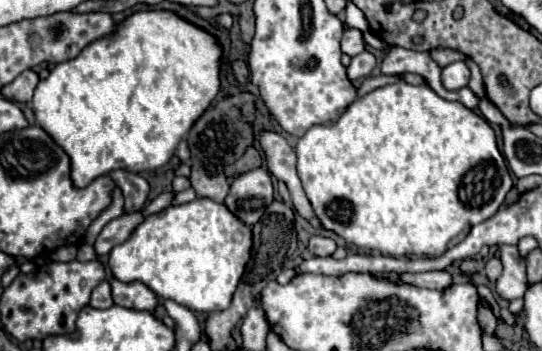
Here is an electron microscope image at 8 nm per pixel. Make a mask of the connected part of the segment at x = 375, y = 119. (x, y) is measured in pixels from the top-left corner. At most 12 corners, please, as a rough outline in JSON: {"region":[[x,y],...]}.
{"region":[[394,82],[312,126],[320,224],[442,256],[512,188],[490,124]]}

